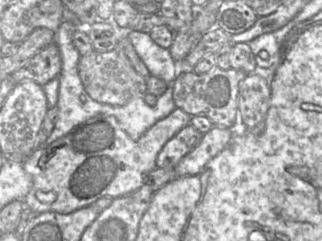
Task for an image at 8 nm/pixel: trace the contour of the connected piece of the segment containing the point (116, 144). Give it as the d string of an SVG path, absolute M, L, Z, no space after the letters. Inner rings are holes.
M175 108L166 118L156 122L137 140L133 140L120 126L114 116L97 114L73 128L47 147L37 148L22 163L32 178L32 188L25 197L25 206L35 213L58 212L68 214L91 205L102 197L118 198L137 191L145 176L156 167L158 153L182 128L190 124L191 117L180 108Z

